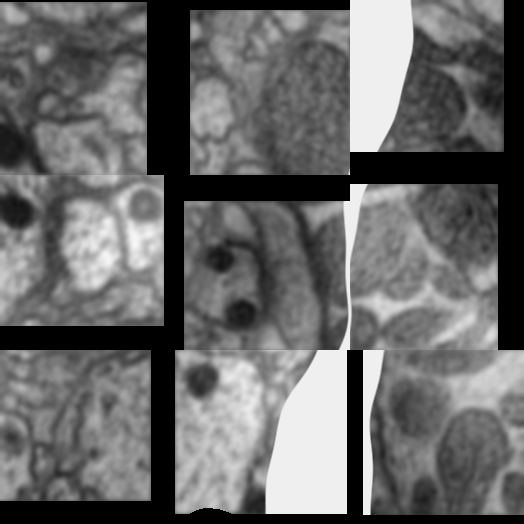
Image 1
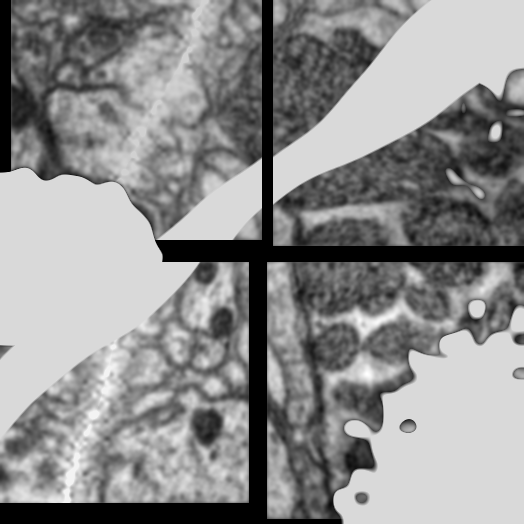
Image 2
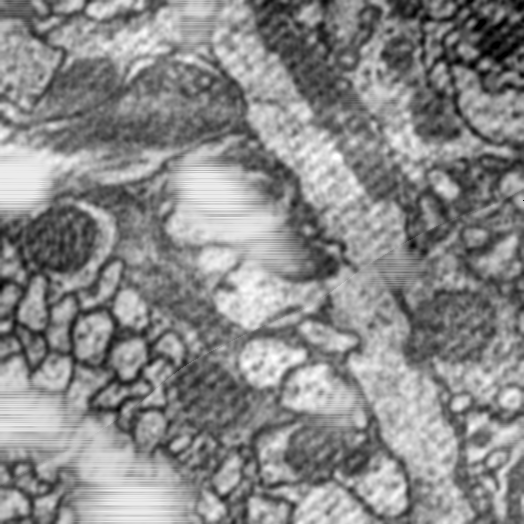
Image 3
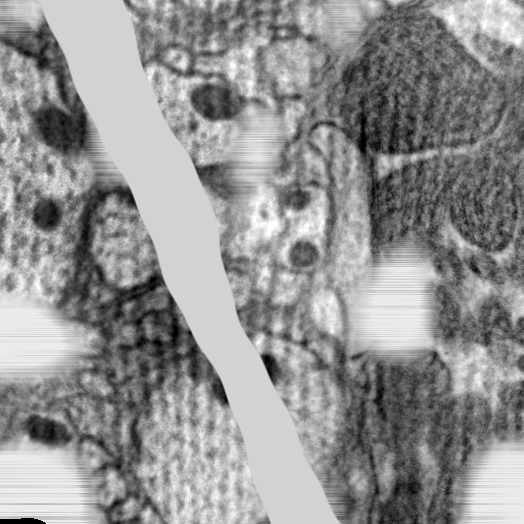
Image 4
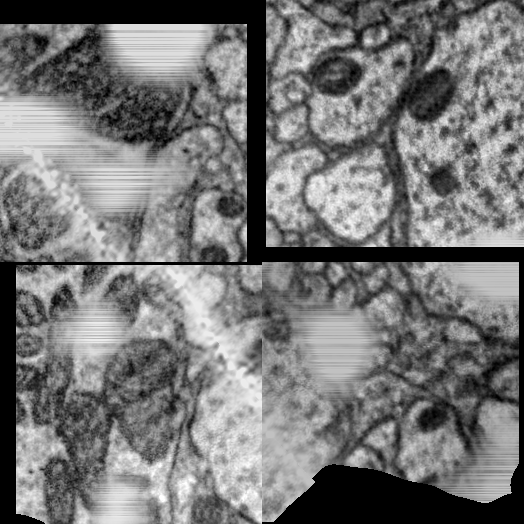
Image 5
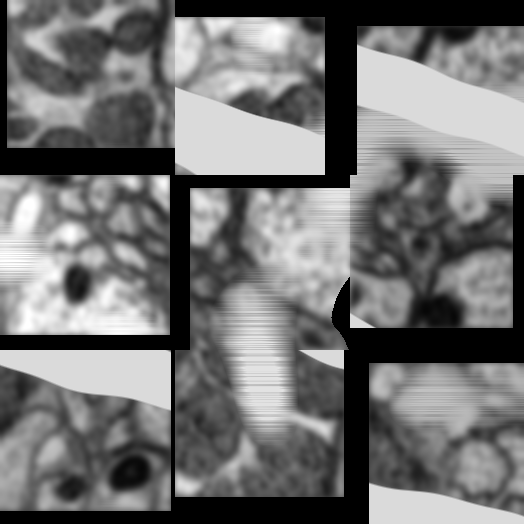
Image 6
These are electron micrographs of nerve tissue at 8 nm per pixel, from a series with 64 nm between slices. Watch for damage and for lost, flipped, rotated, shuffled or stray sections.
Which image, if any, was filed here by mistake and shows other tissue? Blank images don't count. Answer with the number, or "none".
3

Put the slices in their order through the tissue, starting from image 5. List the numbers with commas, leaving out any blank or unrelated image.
5, 4, 6, 1, 2

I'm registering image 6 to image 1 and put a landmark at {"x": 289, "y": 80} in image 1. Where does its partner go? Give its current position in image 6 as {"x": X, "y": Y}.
{"x": 392, "y": 451}

